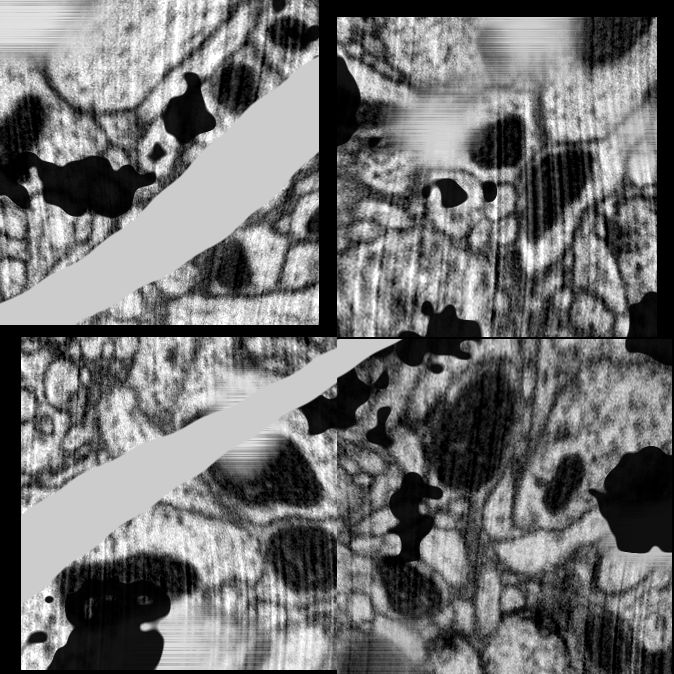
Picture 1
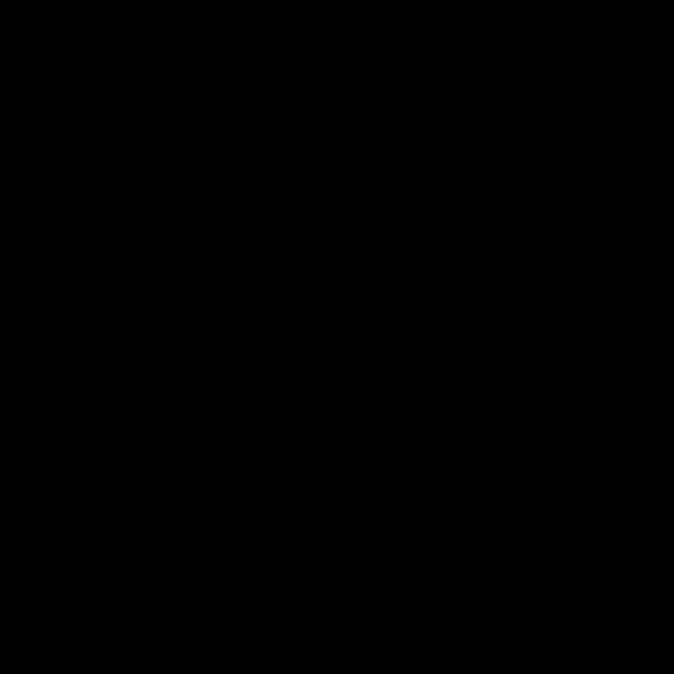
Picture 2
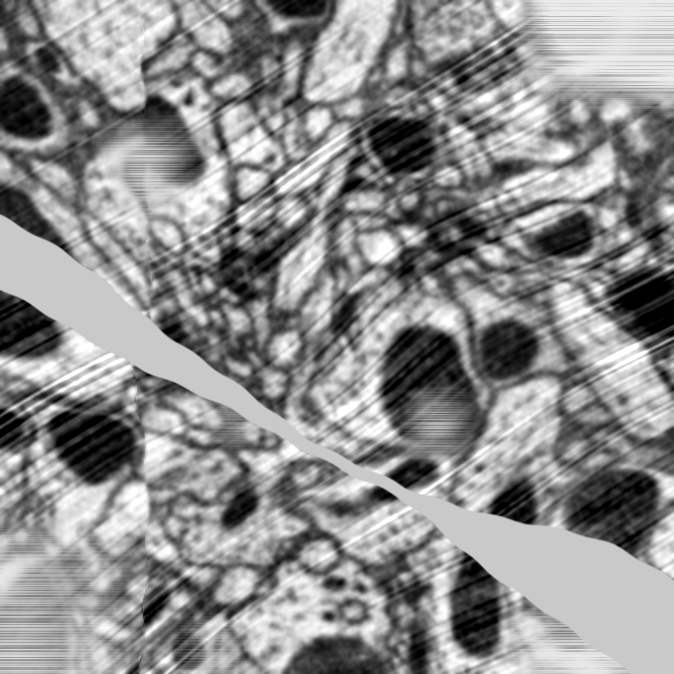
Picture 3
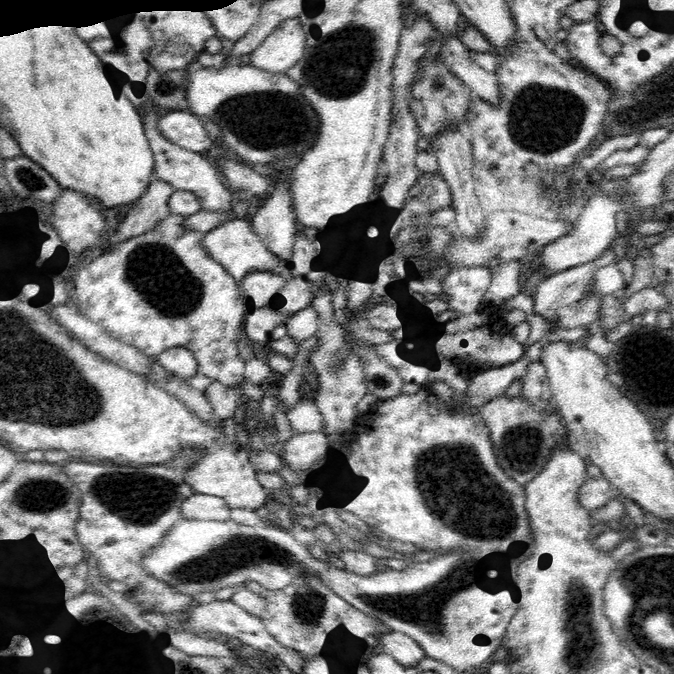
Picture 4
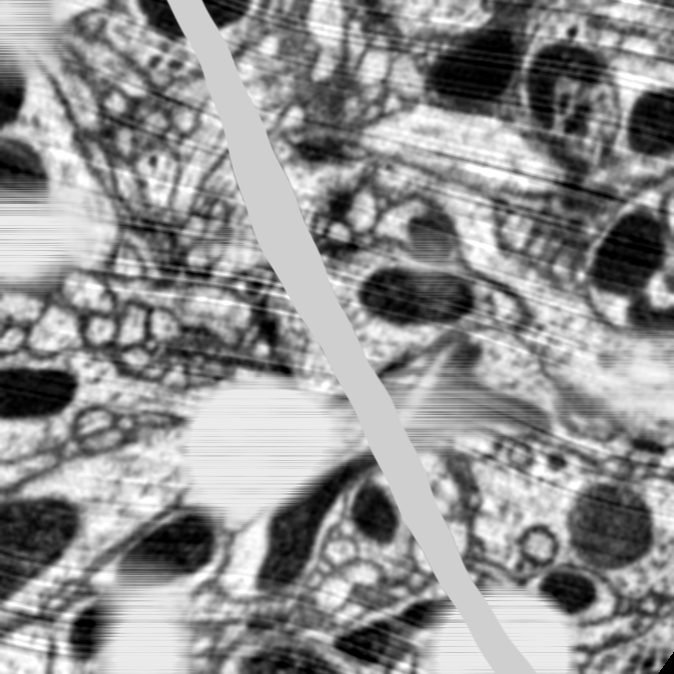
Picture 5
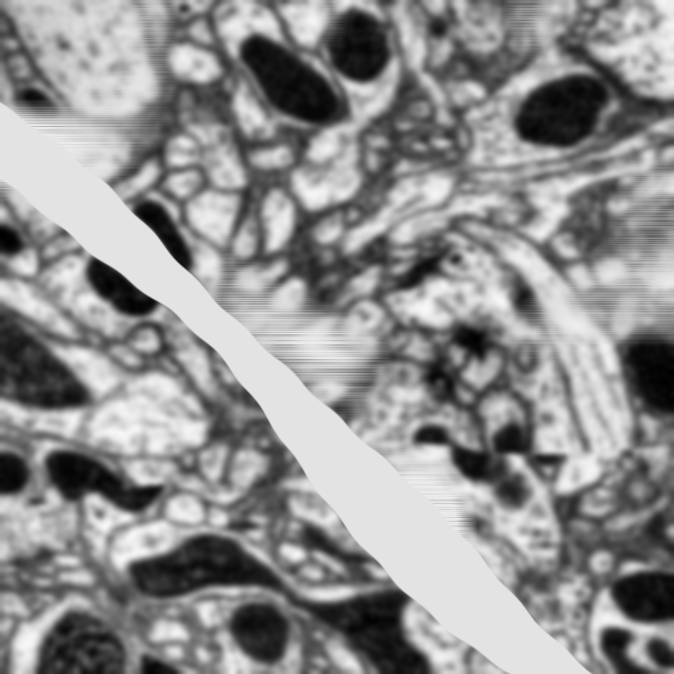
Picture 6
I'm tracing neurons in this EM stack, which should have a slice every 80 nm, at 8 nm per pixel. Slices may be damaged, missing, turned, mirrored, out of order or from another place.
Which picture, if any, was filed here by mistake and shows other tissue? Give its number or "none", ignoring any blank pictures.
none

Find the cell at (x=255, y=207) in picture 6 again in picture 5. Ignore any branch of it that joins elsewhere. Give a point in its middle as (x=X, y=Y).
(x=101, y=330)

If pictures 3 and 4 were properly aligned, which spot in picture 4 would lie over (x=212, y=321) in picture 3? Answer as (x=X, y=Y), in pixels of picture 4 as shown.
(x=231, y=431)

